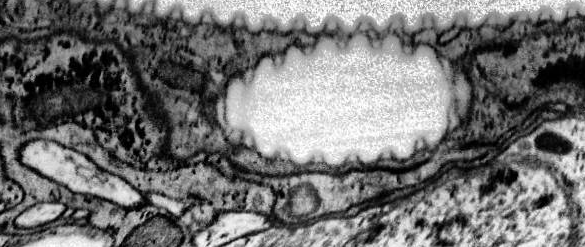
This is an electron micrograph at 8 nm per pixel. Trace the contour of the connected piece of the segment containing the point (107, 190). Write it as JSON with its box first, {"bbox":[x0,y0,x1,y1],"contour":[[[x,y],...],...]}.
{"bbox":[19,140,145,208],"contour":[[[31,140],[25,146],[19,148],[19,160],[23,166],[39,172],[41,176],[67,186],[71,192],[77,194],[85,194],[85,196],[95,196],[95,198],[103,198],[109,200],[121,208],[137,208],[145,204],[145,198],[139,190],[135,190],[129,182],[125,182],[123,178],[109,174],[105,170],[101,170],[97,164],[93,164],[85,154],[79,154],[71,148],[65,148],[57,142],[49,142],[49,140]]]}

